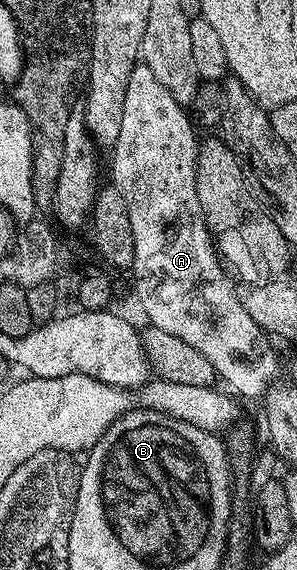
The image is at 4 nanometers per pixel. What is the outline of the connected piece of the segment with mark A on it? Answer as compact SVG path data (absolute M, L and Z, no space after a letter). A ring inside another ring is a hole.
M144 64L134 66L129 79L127 80L127 88L125 89L125 99L123 100L123 120L119 124L119 140L111 147L113 154L113 178L112 185L119 188L119 192L123 192L123 196L127 200L127 208L131 216L131 232L135 236L135 252L133 253L133 264L131 273L137 277L137 294L141 297L141 306L145 309L145 314L149 317L148 325L155 330L163 332L171 332L171 336L179 336L179 340L183 340L186 344L191 344L191 348L203 352L203 356L207 356L207 360L211 360L214 371L222 378L230 382L233 386L238 386L243 393L249 398L264 399L266 392L271 385L269 374L273 374L277 370L277 354L273 351L273 346L268 342L270 339L261 327L257 326L251 316L244 310L238 291L229 284L225 279L225 274L221 271L221 262L217 259L218 247L215 245L208 226L201 216L201 205L199 204L199 196L195 188L195 180L197 179L197 147L198 139L193 139L194 123L191 121L191 114L182 103L175 100L175 96L167 89L167 87L154 76L153 70Z

